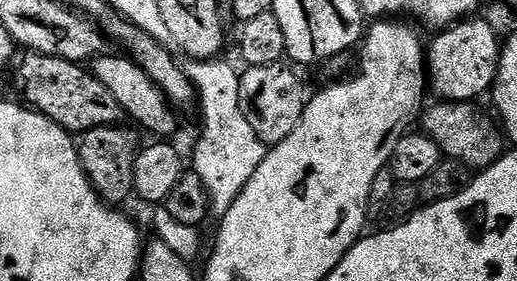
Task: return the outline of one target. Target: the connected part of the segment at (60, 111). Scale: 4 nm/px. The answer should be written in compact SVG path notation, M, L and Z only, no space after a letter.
M29 51L23 52L21 57L17 62L18 77L22 80L25 104L50 117L67 133L81 135L123 120L123 111L116 99L112 99L112 91L108 91L108 87L104 87L104 83L100 83L100 79L96 79L85 64Z

